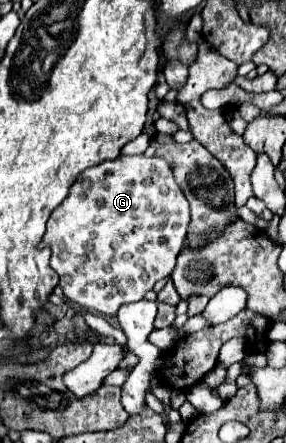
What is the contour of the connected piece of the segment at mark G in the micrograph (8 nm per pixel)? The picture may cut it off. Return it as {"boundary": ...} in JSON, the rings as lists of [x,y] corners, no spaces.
{"boundary":[[[133,155],[99,163],[81,173],[61,207],[53,209],[43,243],[51,247],[51,267],[59,273],[59,287],[69,301],[101,315],[115,315],[123,303],[139,301],[153,285],[167,279],[185,243],[189,203],[173,179],[169,163],[157,157]]]}

